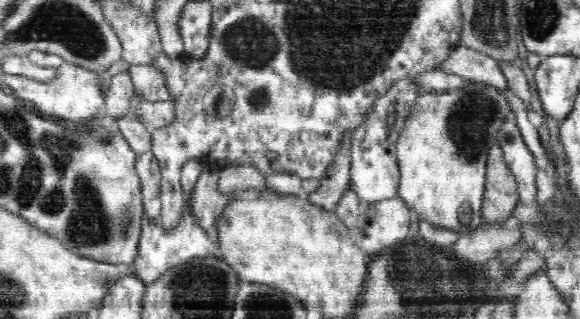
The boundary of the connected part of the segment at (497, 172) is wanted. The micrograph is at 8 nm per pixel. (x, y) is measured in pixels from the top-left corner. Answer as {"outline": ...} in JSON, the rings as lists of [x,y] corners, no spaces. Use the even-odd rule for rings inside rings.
{"outline":[[[497,144],[489,150],[484,189],[482,221],[489,224],[506,221],[518,203],[519,193],[516,178]]]}

